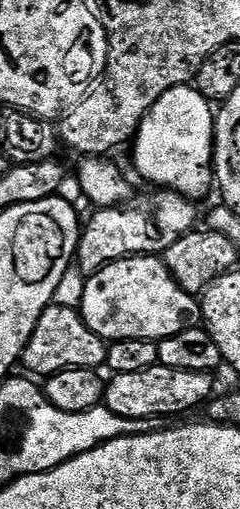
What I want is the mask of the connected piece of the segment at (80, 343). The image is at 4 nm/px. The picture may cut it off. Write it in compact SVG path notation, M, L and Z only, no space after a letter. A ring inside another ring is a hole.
M52 305L45 309L45 313L41 313L41 321L37 321L37 329L33 329L29 345L25 345L21 363L35 377L55 375L70 367L93 371L106 364L108 346L108 340L93 333L78 310Z

